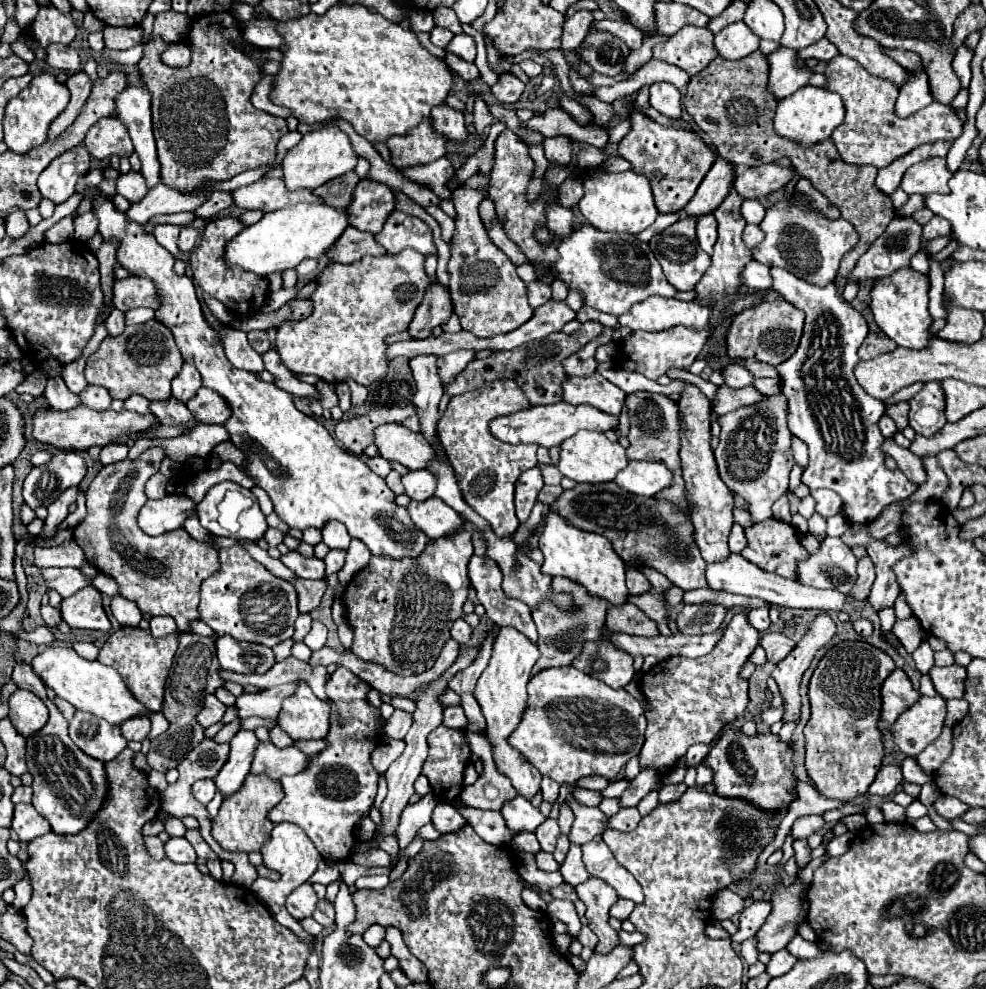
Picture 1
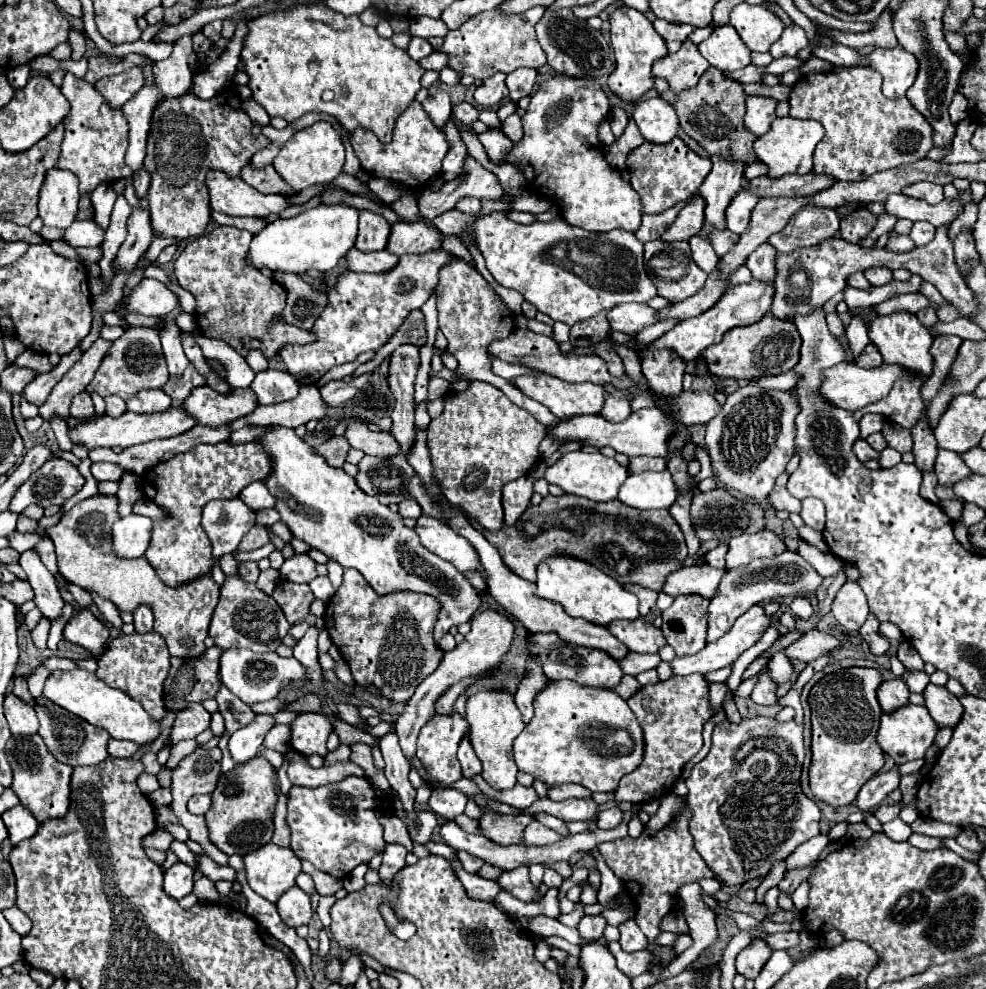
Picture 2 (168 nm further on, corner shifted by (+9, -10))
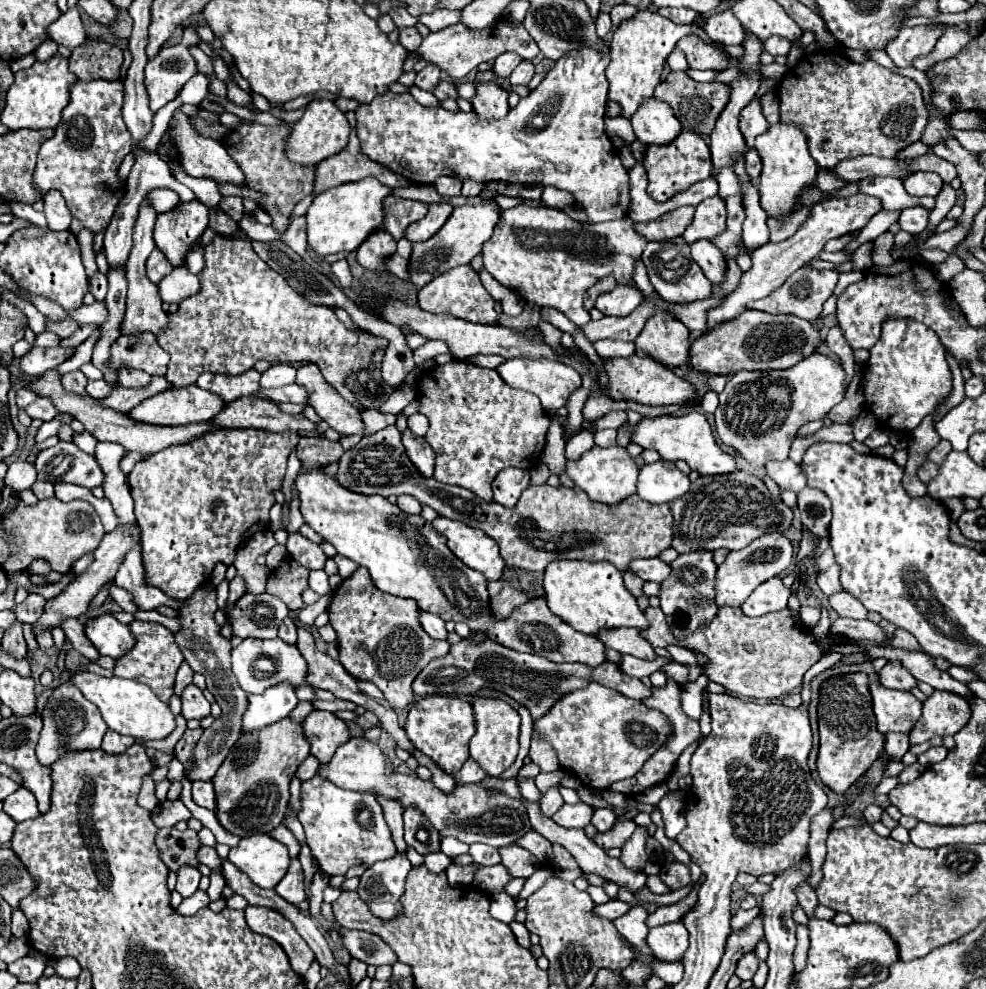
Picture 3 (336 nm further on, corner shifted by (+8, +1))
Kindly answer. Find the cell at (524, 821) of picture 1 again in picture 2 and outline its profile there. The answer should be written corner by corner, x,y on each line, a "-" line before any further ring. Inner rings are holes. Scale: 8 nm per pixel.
531,822
525,832
523,832
523,844
551,844
551,842
557,842
561,840
557,836
557,832
553,832
551,828
543,826
541,822

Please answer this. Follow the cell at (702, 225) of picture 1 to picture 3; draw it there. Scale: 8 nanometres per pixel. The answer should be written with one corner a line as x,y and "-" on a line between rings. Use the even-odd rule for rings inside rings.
708,239
696,241
692,247
692,259
700,265
700,269
704,271
704,275
710,279
712,285
722,285
726,279
726,259
722,257
722,253
718,253
718,249
712,249

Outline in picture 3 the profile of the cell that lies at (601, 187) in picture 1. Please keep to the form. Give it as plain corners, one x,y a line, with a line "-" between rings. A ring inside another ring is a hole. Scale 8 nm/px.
580,43
578,49
570,49
564,57
556,61
556,65
548,71
546,79
534,89
528,97
520,99
516,107
508,111
502,119
480,119
474,111
446,111
442,107
424,107
414,101
410,93
384,93
376,97
368,105
360,105
356,109
358,119
358,139
360,153
364,153
370,161
376,161
390,171
404,175
412,183
432,185
438,177
448,175
458,181
506,181
506,183
522,183
522,185
544,185
544,187
560,187
570,191
576,197
576,203
588,213
590,221
608,221
626,215
630,205
630,187
628,173
622,167
618,153
614,151
610,137
604,131
604,113
608,101
608,81
604,71
610,63
610,55

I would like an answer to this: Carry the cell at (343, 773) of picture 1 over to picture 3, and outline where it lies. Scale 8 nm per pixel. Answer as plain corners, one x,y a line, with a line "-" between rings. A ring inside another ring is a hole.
322,775
302,783
302,811
298,819
304,827
306,845
310,847
318,869
330,877
344,875
354,865
372,867
376,861
392,859
396,855
380,803
374,801
374,797
366,797
366,793
340,789

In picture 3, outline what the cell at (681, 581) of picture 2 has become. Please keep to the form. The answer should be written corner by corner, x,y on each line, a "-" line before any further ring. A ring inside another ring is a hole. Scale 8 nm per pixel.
658,557
656,559
634,559
634,561
630,561
628,571
632,571
634,575
638,575
644,581
660,583
660,581
664,581
668,577
670,565
660,561

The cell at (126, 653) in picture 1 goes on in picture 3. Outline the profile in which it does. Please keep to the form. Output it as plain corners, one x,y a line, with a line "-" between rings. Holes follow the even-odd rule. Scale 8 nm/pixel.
134,621
130,623
134,635
136,635
136,645
130,653
126,653
124,657
120,657
116,661
116,667
114,667
114,675
116,677
124,677
124,679
134,679
138,683
144,683
148,685
154,695
168,703
168,699
172,697
174,693
174,677
176,677
176,671
182,663
182,651
178,649
176,641
174,641
174,635
172,631
168,631
166,627
158,625
158,623
144,623
144,621

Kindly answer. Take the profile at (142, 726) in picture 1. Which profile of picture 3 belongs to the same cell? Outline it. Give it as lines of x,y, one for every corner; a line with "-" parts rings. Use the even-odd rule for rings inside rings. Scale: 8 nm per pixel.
108,731
104,735
104,741
102,741
102,749
106,753
114,753
114,755
124,753
130,745
134,745
134,739
132,737
126,737
126,735
120,735
116,731

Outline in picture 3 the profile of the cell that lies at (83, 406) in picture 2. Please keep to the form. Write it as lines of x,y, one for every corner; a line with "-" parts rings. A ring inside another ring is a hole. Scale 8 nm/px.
72,371
72,373
66,373
62,377
62,385
70,393
84,393
86,395
86,391
84,391
86,383
88,383
88,379
86,379
86,375
82,371

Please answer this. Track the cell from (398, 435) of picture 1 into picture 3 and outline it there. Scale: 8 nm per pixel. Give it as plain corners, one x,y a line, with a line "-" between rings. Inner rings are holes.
302,365
296,375
296,385
308,391
308,405
340,435
364,435
364,423
358,409
340,397
316,365

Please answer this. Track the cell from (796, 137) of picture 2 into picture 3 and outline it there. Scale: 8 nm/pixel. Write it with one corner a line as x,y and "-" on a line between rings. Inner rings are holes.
776,123
768,129
768,133
760,135
756,139
754,149
758,151
762,159
762,175
760,175
760,205
768,213
768,217
784,221
790,213
802,207
798,199
802,199
802,193
814,183
818,165
810,157
806,149
806,139
804,133
796,125
782,125

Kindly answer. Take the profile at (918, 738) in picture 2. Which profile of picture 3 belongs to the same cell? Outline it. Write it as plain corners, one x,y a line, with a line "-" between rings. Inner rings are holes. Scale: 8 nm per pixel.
878,681
870,683
872,709
876,715
876,725
880,733
910,733
914,721
922,713
922,703
910,691
896,691
880,685

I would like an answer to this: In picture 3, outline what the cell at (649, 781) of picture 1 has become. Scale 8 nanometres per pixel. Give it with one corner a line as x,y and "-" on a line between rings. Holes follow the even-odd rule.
596,809
590,821
598,831
608,831
616,823
616,815
610,809

